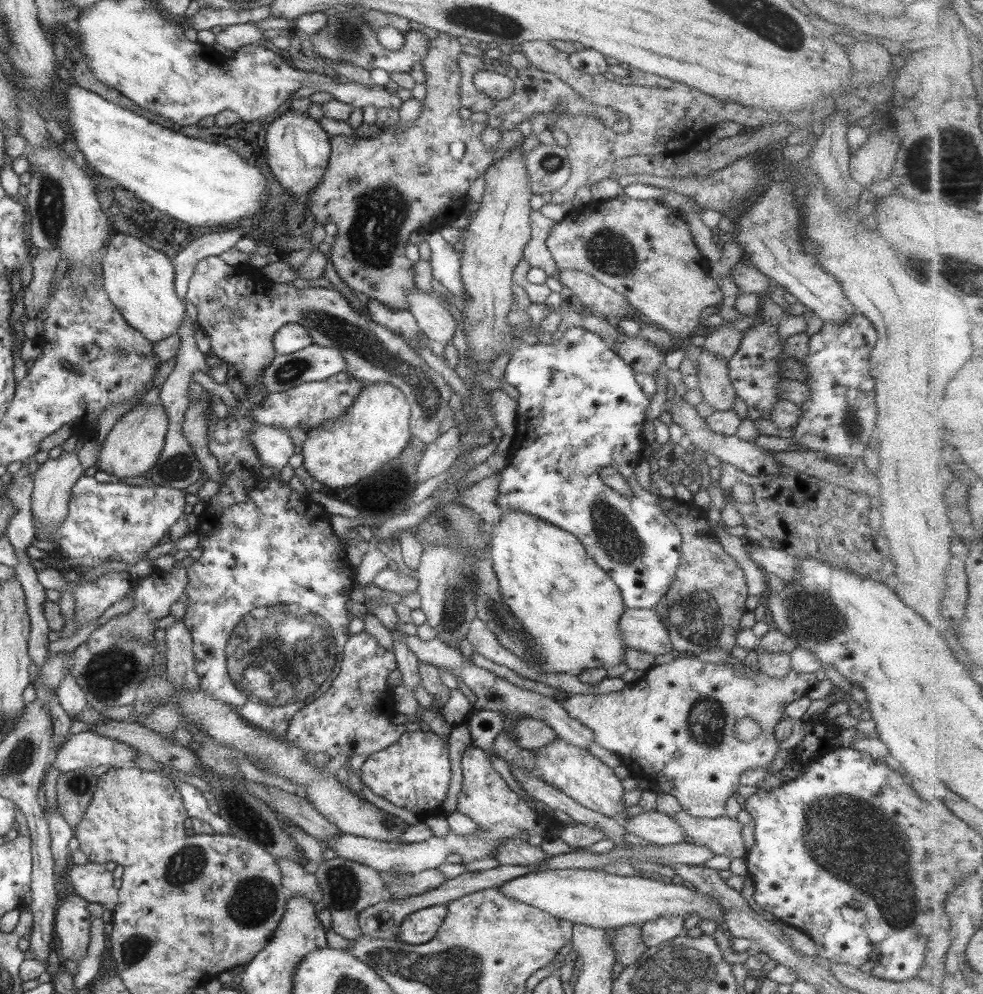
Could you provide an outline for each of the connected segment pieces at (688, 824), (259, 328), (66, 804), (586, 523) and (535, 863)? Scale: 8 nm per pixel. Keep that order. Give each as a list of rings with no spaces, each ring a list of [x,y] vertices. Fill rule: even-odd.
[[[682,810],[672,815],[672,820],[680,824],[697,845],[710,848],[714,854],[722,854],[734,859],[744,858],[747,852],[740,833],[744,818],[741,820],[732,820],[727,816],[695,818]]]
[[[208,256],[200,261],[193,276],[189,279],[186,299],[190,301],[197,312],[198,328],[210,337],[210,349],[206,356],[218,356],[227,364],[234,364],[238,378],[244,385],[253,385],[262,369],[274,360],[275,349],[273,337],[286,324],[304,326],[314,340],[313,344],[326,348],[336,348],[346,359],[344,371],[363,380],[367,384],[386,382],[399,388],[405,395],[410,406],[410,430],[412,434],[426,445],[432,444],[441,434],[442,420],[447,418],[450,398],[453,389],[446,383],[444,377],[434,371],[404,340],[396,337],[386,327],[374,323],[370,317],[354,312],[345,297],[336,290],[328,288],[304,288],[297,290],[288,283],[272,283],[261,277],[261,272],[248,264],[230,266],[218,256]]]
[[[80,769],[60,775],[56,783],[58,811],[73,831],[84,821],[97,784],[98,776],[94,775],[92,769]]]
[[[570,326],[564,338],[556,340],[552,344],[528,344],[523,340],[515,340],[511,336],[506,340],[505,350],[510,352],[510,360],[505,369],[504,382],[512,384],[519,392],[517,398],[518,411],[516,414],[516,434],[512,441],[512,446],[508,450],[508,460],[506,466],[499,474],[497,505],[508,513],[509,510],[519,510],[531,514],[548,524],[553,524],[566,532],[571,532],[584,546],[586,553],[596,564],[605,570],[610,578],[616,583],[616,586],[622,592],[622,598],[625,608],[632,609],[652,609],[657,606],[658,601],[669,591],[670,585],[674,582],[677,568],[681,561],[681,547],[683,538],[678,527],[666,516],[661,506],[662,498],[650,493],[636,481],[634,468],[643,461],[643,450],[646,441],[642,435],[642,425],[647,421],[646,410],[651,404],[651,400],[646,398],[646,393],[640,388],[635,379],[635,370],[626,364],[626,361],[614,350],[613,345],[604,342],[599,334],[593,334],[584,328]],[[612,467],[617,468],[620,474],[627,479],[632,486],[633,496],[624,498],[619,492],[606,486],[598,476],[598,469]]]
[[[511,838],[499,846],[494,858],[501,865],[525,866],[528,868],[528,873],[536,874],[543,872],[541,864],[547,858],[551,858],[551,854],[544,852],[541,847],[532,846],[528,842],[522,841],[522,838]]]

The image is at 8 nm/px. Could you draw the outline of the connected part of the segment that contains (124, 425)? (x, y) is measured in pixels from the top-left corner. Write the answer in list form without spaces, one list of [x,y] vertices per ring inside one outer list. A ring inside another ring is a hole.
[[[138,404],[132,411],[126,413],[122,418],[114,425],[114,428],[106,435],[103,442],[99,461],[95,464],[98,471],[106,472],[113,478],[116,478],[114,482],[123,482],[123,478],[134,478],[134,476],[142,476],[144,472],[148,472],[159,461],[162,454],[165,438],[167,435],[169,420],[166,416],[166,409],[161,405],[157,406],[143,406]]]

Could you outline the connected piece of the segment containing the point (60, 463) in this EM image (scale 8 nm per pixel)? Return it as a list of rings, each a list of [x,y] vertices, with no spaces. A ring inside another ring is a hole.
[[[66,452],[58,458],[49,458],[41,464],[33,474],[34,490],[32,493],[32,512],[36,522],[36,537],[38,540],[48,540],[54,529],[66,518],[69,513],[69,498],[72,497],[71,488],[76,484],[82,473],[82,465],[76,452]]]

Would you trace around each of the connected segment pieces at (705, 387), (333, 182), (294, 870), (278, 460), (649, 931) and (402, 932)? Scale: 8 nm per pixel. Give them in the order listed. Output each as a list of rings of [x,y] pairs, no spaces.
[[[703,349],[697,360],[697,378],[704,402],[716,411],[733,410],[737,394],[729,377],[727,360],[706,349]]]
[[[440,33],[436,39],[430,39],[428,55],[421,61],[425,72],[425,84],[427,95],[421,102],[422,111],[420,116],[407,124],[406,130],[401,131],[401,128],[396,124],[394,127],[382,129],[382,132],[375,137],[359,138],[355,136],[346,135],[329,135],[331,144],[331,155],[329,158],[329,165],[326,169],[323,179],[320,184],[313,190],[310,196],[306,197],[306,202],[303,203],[304,208],[310,210],[313,220],[316,220],[320,225],[336,224],[338,232],[333,239],[331,239],[330,260],[336,268],[338,275],[342,278],[344,283],[350,289],[368,300],[376,300],[388,308],[404,310],[408,309],[408,294],[410,292],[420,292],[416,287],[414,279],[414,261],[408,260],[404,250],[410,243],[408,238],[412,232],[417,231],[418,228],[436,228],[436,216],[446,212],[462,212],[464,202],[460,202],[466,193],[469,193],[469,188],[474,180],[478,180],[480,176],[484,176],[487,168],[499,158],[505,157],[507,152],[516,145],[522,144],[526,139],[517,128],[501,131],[500,140],[497,145],[487,147],[481,139],[482,133],[487,129],[487,123],[474,123],[462,121],[458,115],[458,110],[463,107],[461,102],[461,68],[458,65],[458,56],[461,54],[460,48],[462,45],[458,42],[457,37],[446,33]]]
[[[278,857],[277,865],[282,873],[282,887],[291,895],[302,894],[314,904],[322,900],[323,893],[317,886],[316,876],[310,875],[302,866],[290,857]]]
[[[258,424],[251,434],[260,460],[270,468],[281,471],[294,456],[294,442],[287,429]]]
[[[663,916],[641,925],[641,937],[647,948],[671,941],[684,933],[684,920],[681,916]]]
[[[436,905],[409,914],[400,924],[397,939],[415,945],[432,940],[437,935],[446,913],[446,905]]]

